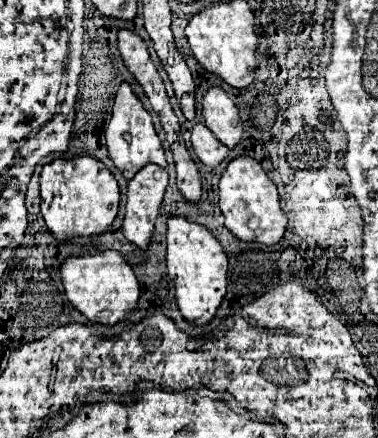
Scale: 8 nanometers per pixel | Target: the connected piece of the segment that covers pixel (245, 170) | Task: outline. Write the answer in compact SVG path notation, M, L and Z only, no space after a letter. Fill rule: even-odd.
M239 156L229 162L219 182L219 208L225 216L229 232L243 242L277 244L287 230L287 216L279 206L277 186L269 180L265 170L249 156Z

